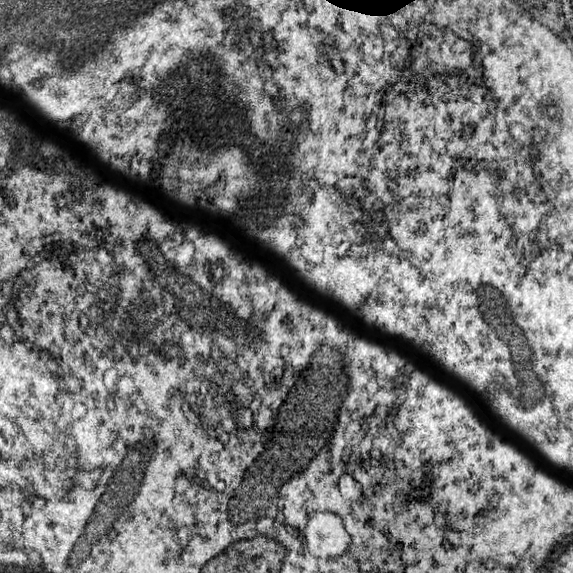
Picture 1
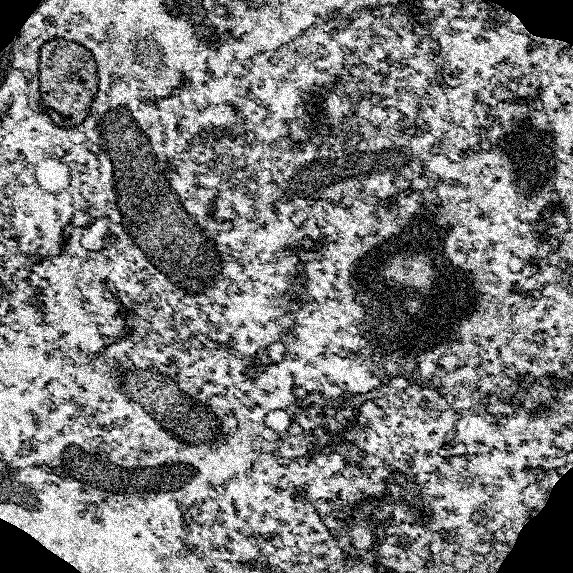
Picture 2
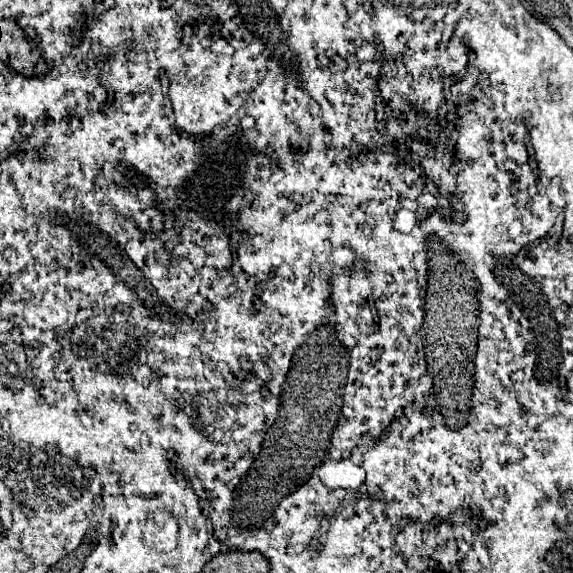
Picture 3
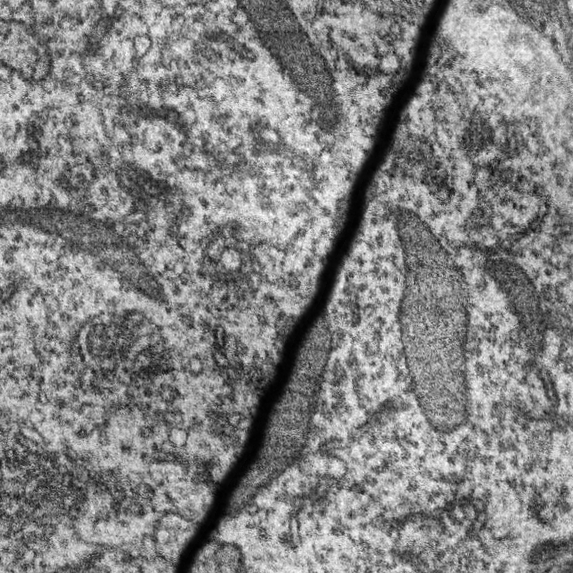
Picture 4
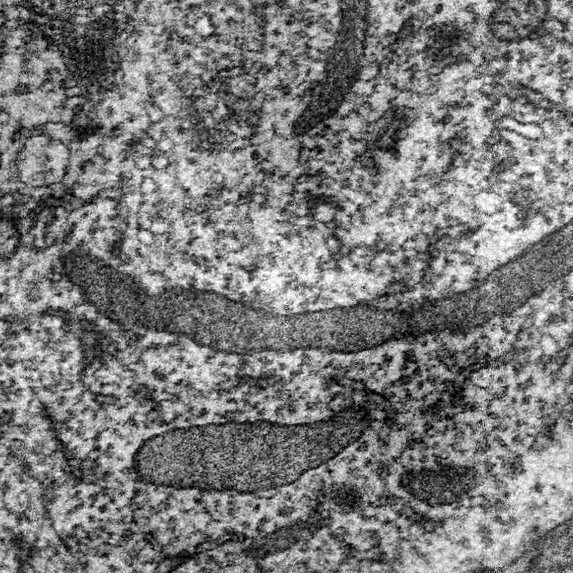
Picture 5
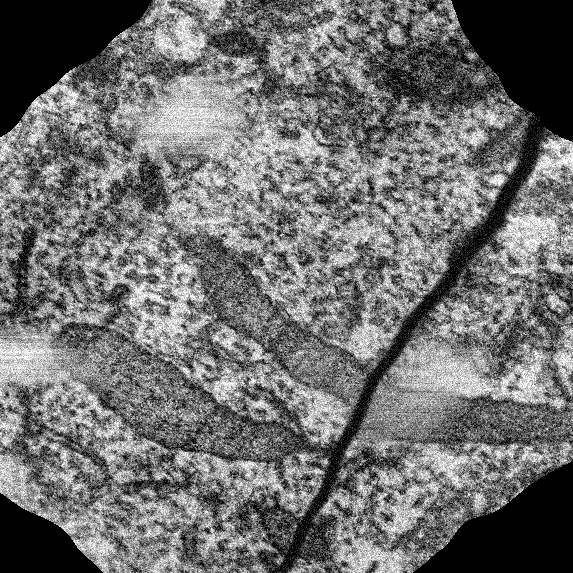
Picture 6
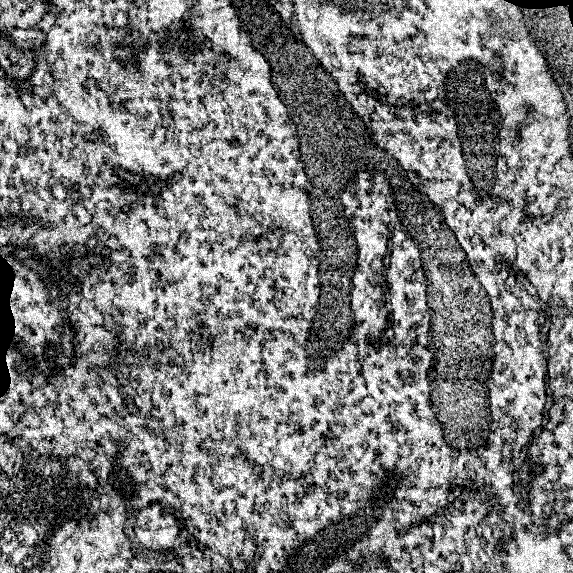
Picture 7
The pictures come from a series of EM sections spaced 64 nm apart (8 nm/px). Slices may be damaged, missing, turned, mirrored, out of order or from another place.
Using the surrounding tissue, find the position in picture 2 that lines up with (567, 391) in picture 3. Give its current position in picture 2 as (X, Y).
(47, 467)

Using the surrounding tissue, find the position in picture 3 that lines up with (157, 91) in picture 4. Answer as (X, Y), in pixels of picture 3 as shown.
(146, 86)

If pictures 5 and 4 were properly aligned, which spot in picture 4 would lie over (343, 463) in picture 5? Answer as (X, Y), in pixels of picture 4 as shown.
(444, 223)

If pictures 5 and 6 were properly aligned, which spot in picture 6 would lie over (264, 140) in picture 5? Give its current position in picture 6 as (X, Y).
(375, 166)

